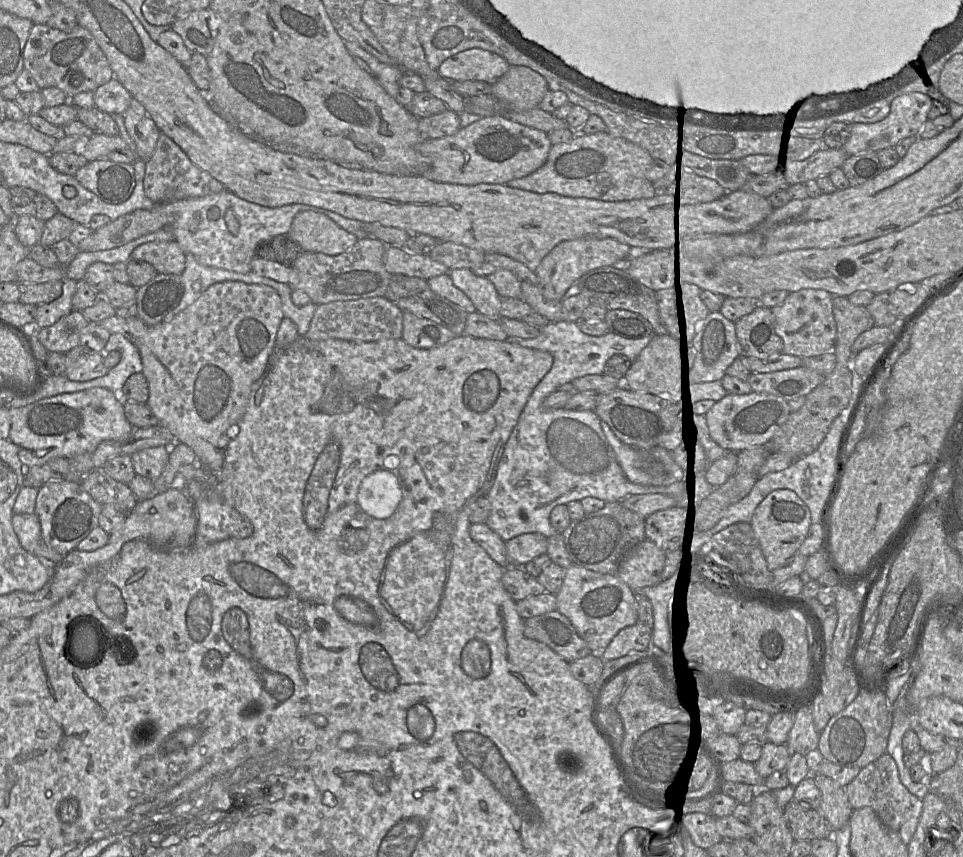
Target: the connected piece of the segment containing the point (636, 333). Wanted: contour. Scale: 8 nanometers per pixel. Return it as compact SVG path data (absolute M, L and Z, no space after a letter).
M609 310L604 322L610 333L623 338L639 340L646 336L653 336L651 324L643 316L628 310Z

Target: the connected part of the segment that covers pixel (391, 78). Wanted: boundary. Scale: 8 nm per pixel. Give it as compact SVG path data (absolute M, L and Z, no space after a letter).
M344 41L344 43L352 57L359 57L366 62L370 69L369 73L384 91L391 97L396 97L400 88L399 80L405 71L397 65L389 65L380 62L354 42Z

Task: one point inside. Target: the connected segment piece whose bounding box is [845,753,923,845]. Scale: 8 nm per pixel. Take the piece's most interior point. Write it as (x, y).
(878, 786)

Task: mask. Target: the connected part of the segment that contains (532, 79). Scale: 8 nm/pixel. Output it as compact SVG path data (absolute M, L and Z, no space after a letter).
M510 66L492 85L490 95L513 111L525 111L538 107L548 90L546 80L537 72L523 66Z

